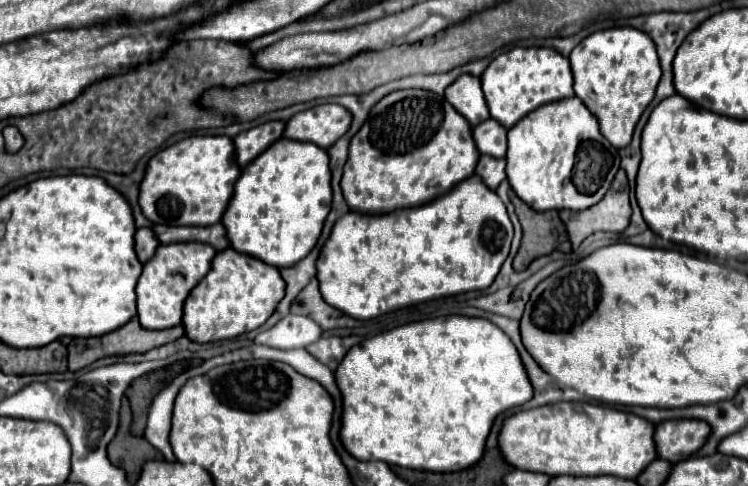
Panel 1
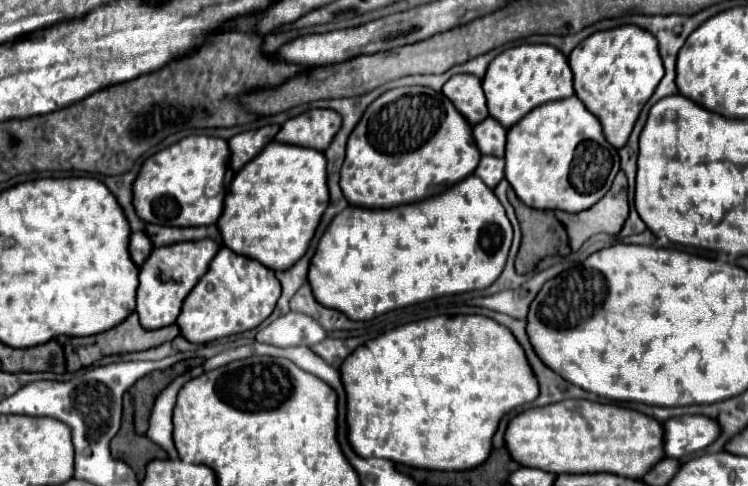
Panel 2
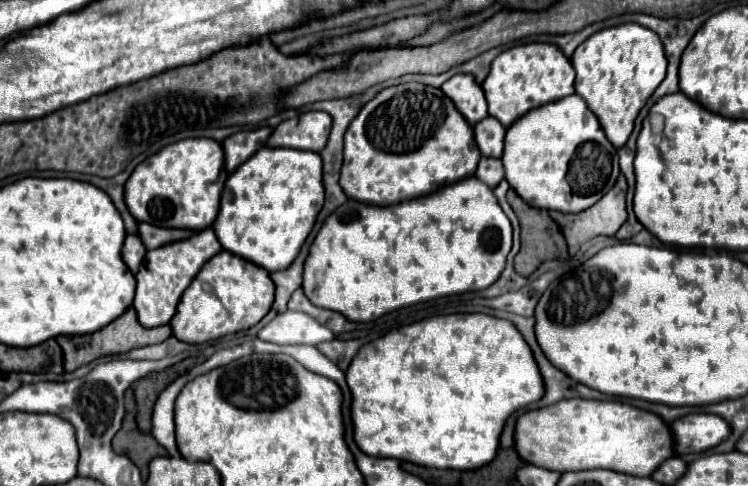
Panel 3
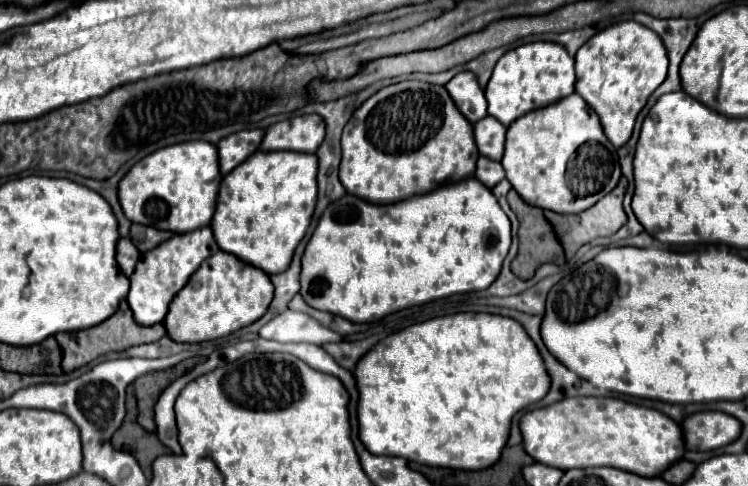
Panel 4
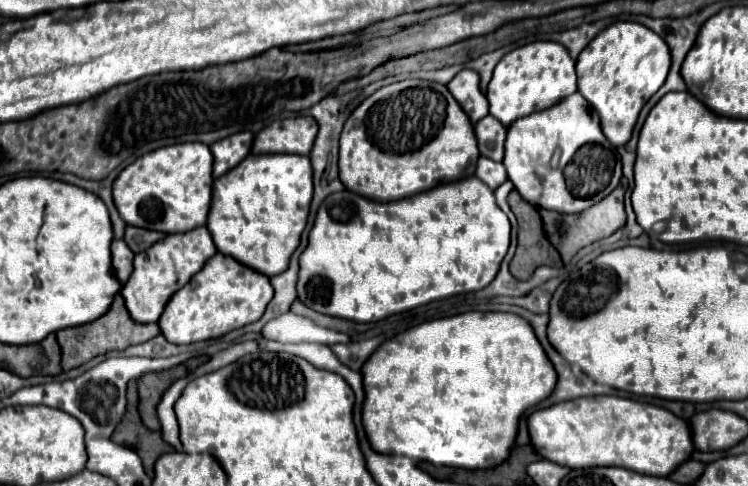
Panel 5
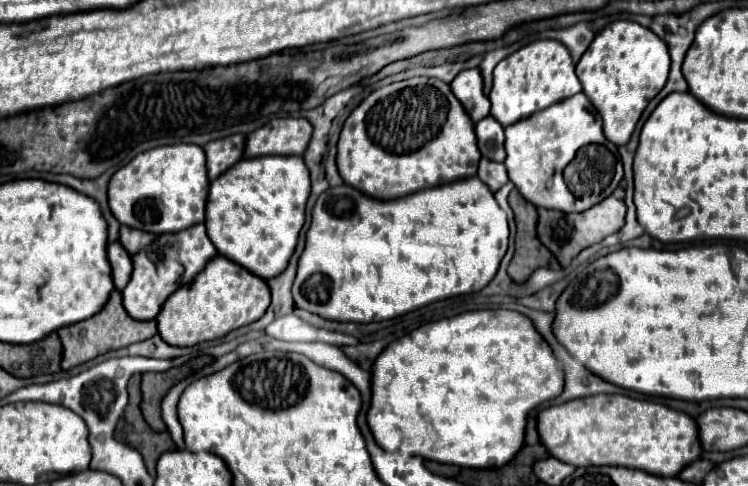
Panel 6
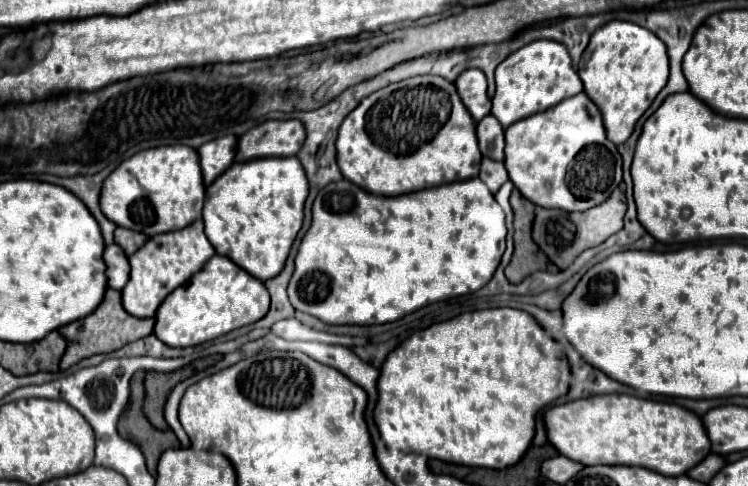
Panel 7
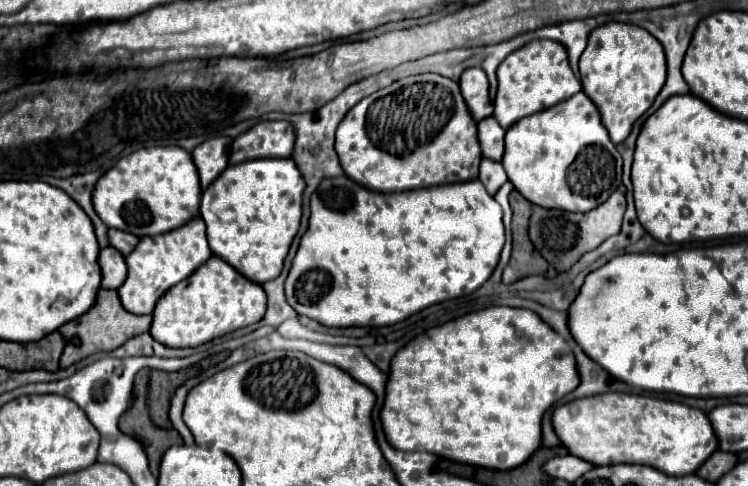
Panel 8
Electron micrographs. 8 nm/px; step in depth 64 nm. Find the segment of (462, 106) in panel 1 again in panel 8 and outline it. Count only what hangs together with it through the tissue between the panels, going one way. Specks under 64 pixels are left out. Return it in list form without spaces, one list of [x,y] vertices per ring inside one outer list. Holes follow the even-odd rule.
[[[468,68],[458,80],[462,96],[474,116],[476,122],[480,122],[486,116],[492,116],[494,106],[488,98],[488,78],[482,68]]]

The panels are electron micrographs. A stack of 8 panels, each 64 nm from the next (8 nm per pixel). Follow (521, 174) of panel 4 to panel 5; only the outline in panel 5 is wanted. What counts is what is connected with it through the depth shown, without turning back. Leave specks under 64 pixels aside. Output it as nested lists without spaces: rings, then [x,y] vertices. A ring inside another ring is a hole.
[[[580,92],[560,100],[558,104],[554,104],[546,110],[520,118],[512,126],[508,126],[506,156],[504,156],[508,180],[520,192],[520,196],[536,208],[556,210],[562,214],[584,212],[586,208],[590,208],[596,202],[600,202],[602,198],[606,198],[618,186],[618,182],[622,178],[622,166],[618,170],[618,162],[620,162],[620,156],[618,156],[616,148],[602,134],[600,118],[598,118],[596,110],[588,104],[588,100]]]

